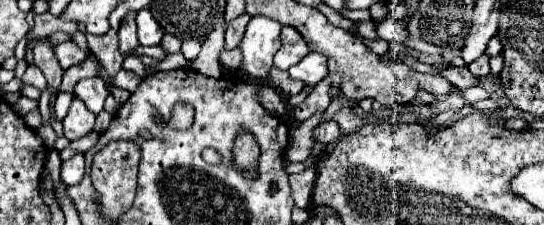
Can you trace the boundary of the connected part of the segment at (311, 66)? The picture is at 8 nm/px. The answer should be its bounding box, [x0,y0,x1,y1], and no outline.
[287,53,327,85]

